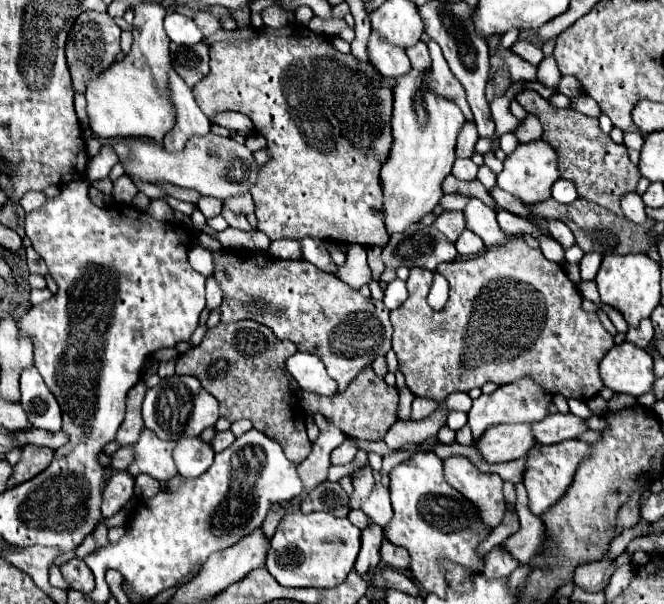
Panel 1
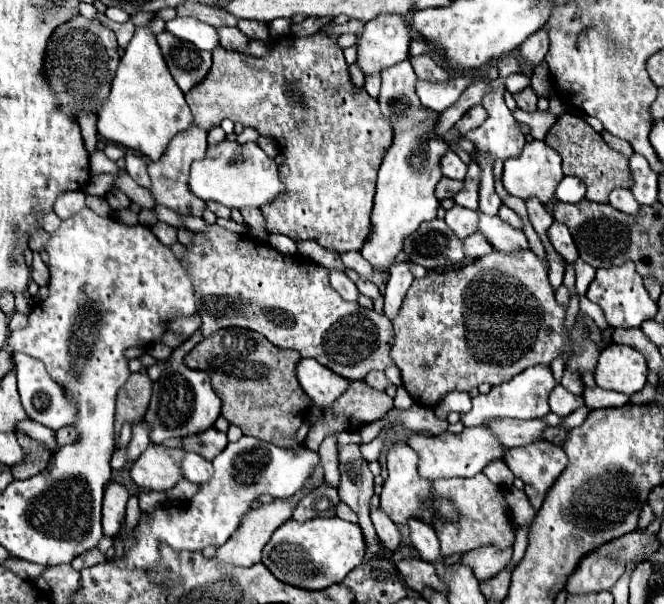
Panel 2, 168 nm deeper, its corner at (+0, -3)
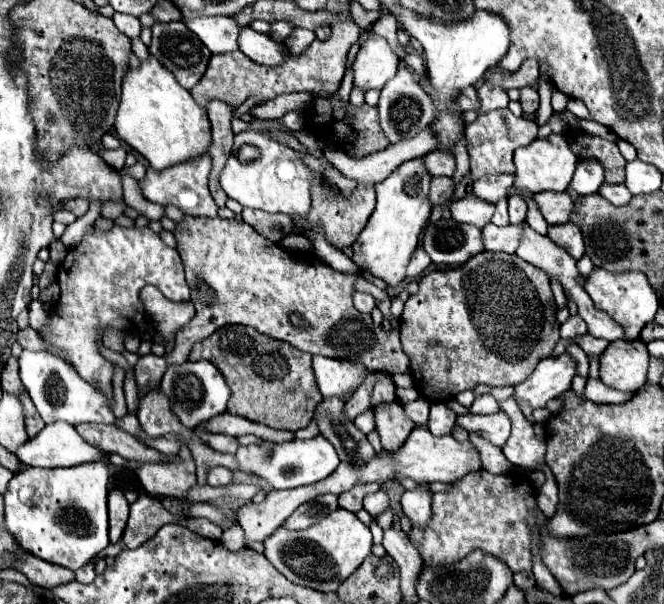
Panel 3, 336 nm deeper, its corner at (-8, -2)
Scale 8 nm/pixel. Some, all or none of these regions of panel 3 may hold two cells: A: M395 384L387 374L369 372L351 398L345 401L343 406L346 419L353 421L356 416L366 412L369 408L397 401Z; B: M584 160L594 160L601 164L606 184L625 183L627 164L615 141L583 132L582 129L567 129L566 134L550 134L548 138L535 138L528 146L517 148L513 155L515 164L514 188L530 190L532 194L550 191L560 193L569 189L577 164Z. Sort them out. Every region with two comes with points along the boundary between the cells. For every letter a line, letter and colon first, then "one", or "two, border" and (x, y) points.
A: two, border (380, 374), (371, 391), (371, 407)
B: two, border (566, 134), (569, 147), (579, 161)

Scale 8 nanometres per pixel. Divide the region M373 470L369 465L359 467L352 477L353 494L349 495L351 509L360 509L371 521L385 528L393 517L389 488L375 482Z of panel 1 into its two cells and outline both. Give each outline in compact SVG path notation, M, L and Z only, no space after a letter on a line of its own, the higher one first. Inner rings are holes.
M369 465L359 467L358 472L355 472L355 477L352 477L352 485L354 486L353 494L349 495L349 504L351 509L359 509L363 499L366 499L374 487L375 479L373 470Z
M375 482L370 494L362 500L359 509L384 529L393 517L389 488L385 488L381 482Z

